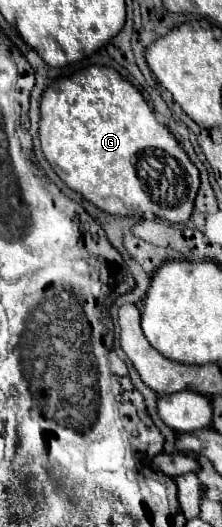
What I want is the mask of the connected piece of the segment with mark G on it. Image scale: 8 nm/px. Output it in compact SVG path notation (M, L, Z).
M93 65L69 77L54 80L42 92L42 98L40 98L40 116L42 116L40 118L40 142L42 142L44 158L54 168L54 172L62 178L62 182L68 188L72 188L74 192L82 194L82 198L86 198L88 202L92 202L100 210L104 210L108 214L114 214L114 216L128 216L130 218L130 216L142 216L144 212L152 212L154 216L164 218L164 220L174 222L174 224L184 224L190 218L190 214L194 210L194 198L196 198L196 192L198 192L198 186L200 186L198 168L190 162L190 158L186 156L186 152L182 150L182 146L176 142L176 138L170 134L170 130L156 120L154 112L150 110L150 106L146 104L146 100L142 98L142 94L128 80L124 80L114 68Z

